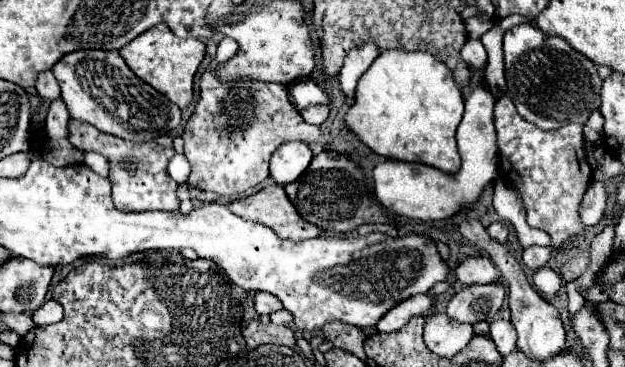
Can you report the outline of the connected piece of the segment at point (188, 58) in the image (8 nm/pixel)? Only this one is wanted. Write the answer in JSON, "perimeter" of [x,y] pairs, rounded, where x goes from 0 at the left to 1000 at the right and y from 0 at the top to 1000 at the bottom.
{"perimeter":[[[253,63],[243,79],[221,95],[202,128],[192,134],[202,177],[250,248],[266,259],[288,297],[301,292],[310,264],[310,204],[326,161],[326,112],[320,106],[288,106],[282,101],[266,63]]]}

